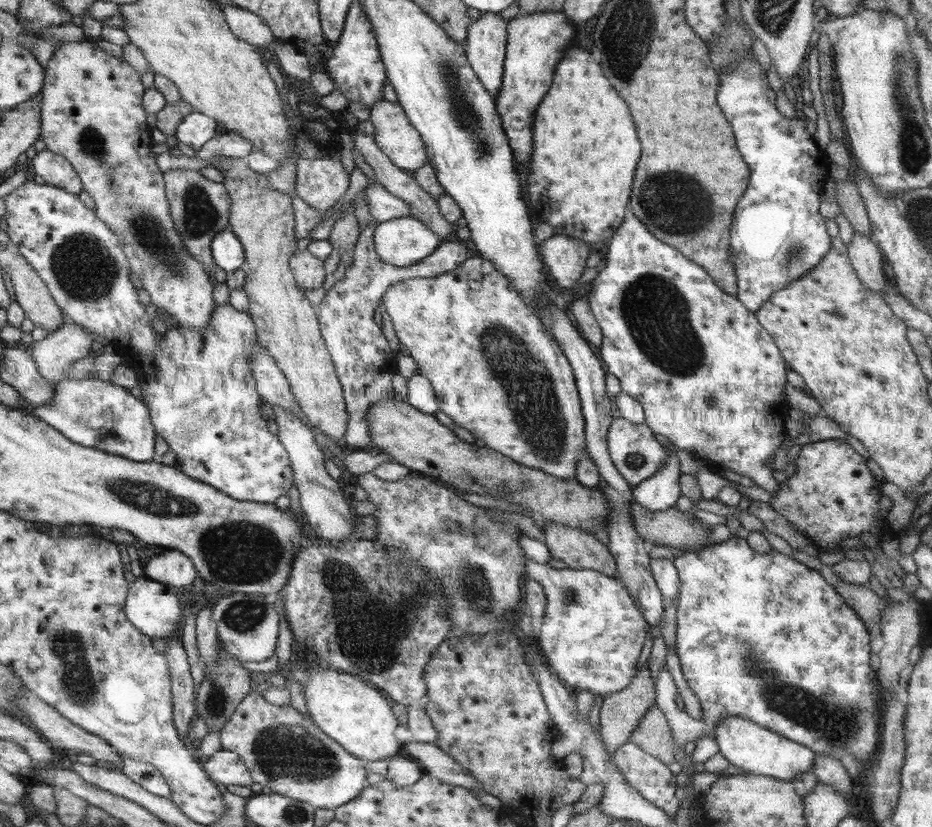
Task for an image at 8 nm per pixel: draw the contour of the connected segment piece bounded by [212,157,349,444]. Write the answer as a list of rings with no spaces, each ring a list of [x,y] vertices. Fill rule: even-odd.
[[[214,157],[214,167],[223,172],[225,179],[222,183],[227,186],[231,197],[232,207],[228,216],[227,228],[241,239],[246,251],[246,280],[242,289],[248,294],[250,310],[248,314],[253,317],[254,326],[257,328],[256,336],[268,353],[276,359],[277,365],[285,373],[293,394],[297,399],[298,407],[308,418],[308,422],[324,432],[330,440],[343,444],[346,428],[349,426],[349,412],[344,397],[344,386],[340,377],[335,372],[332,358],[326,348],[320,332],[320,323],[317,319],[316,306],[304,294],[294,279],[292,268],[289,266],[290,257],[298,252],[296,234],[294,234],[293,198],[292,195],[282,194],[281,191],[273,190],[267,176],[251,170],[244,159],[231,157]]]

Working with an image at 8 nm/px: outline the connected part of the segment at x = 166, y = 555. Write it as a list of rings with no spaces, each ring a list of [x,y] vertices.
[[[167,549],[144,566],[145,577],[170,586],[188,586],[198,574],[194,563],[184,553]]]

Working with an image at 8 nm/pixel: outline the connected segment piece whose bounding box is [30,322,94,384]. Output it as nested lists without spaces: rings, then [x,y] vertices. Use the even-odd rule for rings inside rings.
[[[65,322],[56,332],[47,333],[42,340],[34,341],[30,353],[42,378],[56,384],[66,375],[70,365],[89,356],[92,344],[92,334],[82,325]]]

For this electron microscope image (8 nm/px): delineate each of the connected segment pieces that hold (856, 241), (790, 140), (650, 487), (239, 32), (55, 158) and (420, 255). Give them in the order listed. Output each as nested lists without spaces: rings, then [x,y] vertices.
[[[855,232],[851,242],[846,244],[849,262],[858,278],[865,284],[870,292],[884,296],[884,284],[887,276],[882,272],[882,264],[886,262],[881,247],[871,238],[860,232]]]
[[[748,52],[744,60],[734,64],[730,72],[724,72],[722,98],[718,98],[718,102],[722,102],[726,118],[734,122],[734,134],[738,134],[738,150],[742,150],[742,154],[746,154],[746,162],[754,166],[754,174],[750,174],[750,190],[746,190],[746,198],[742,198],[738,204],[738,218],[734,218],[732,250],[736,255],[733,266],[737,270],[738,298],[747,308],[756,312],[778,290],[814,271],[826,258],[826,254],[830,253],[832,238],[824,226],[824,216],[820,216],[818,206],[831,160],[816,146],[815,140],[810,140],[811,137],[804,130],[804,120],[796,116],[792,120],[784,118],[776,110],[776,92],[768,86],[768,80],[760,70],[753,52]]]
[[[670,444],[670,460],[662,464],[662,468],[652,478],[632,488],[633,500],[636,500],[642,508],[646,508],[648,512],[662,512],[672,508],[681,494],[680,476],[680,462]]]
[[[223,5],[228,23],[233,29],[233,33],[239,39],[245,39],[246,42],[252,43],[260,48],[268,50],[275,39],[272,29],[262,21],[262,17],[229,5]]]
[[[43,149],[30,161],[36,175],[42,177],[44,182],[60,187],[61,190],[68,191],[69,194],[80,195],[84,190],[84,183],[78,176],[76,168],[72,168],[69,160],[61,155]]]
[[[416,217],[378,223],[372,242],[382,262],[399,268],[418,265],[442,243],[438,234]]]

